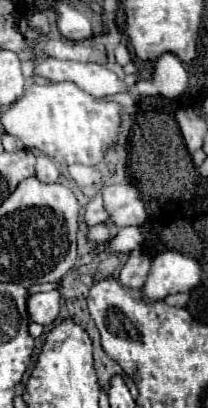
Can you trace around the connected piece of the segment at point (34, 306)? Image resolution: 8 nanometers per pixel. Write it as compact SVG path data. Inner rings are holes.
M50 290L44 294L32 294L28 298L30 320L42 326L50 326L60 316L60 292Z

